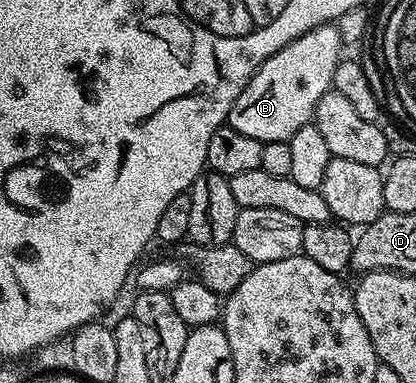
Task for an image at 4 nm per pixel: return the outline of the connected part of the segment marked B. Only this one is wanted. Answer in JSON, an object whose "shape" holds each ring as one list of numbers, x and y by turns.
{"shape":[[334,23,323,24,320,28,301,34,296,40,289,42,289,46,277,50,277,54,273,54,255,71,245,90,241,90,241,94,227,111,226,127,238,130,240,134,246,134,248,138,257,138,262,144,282,140,290,142,293,134,301,130,301,126,312,123,321,94,332,91,333,74,344,55,343,51,345,51,345,45]]}

